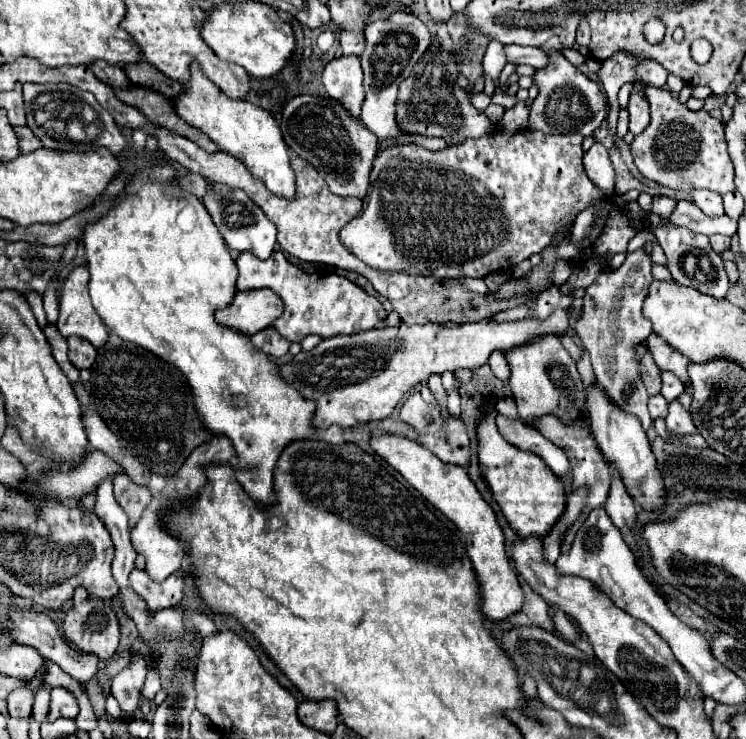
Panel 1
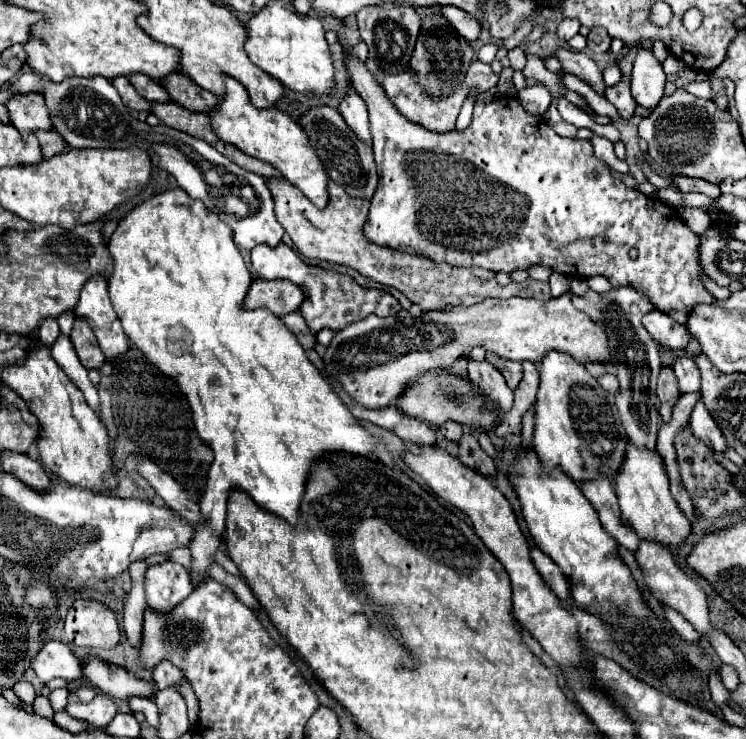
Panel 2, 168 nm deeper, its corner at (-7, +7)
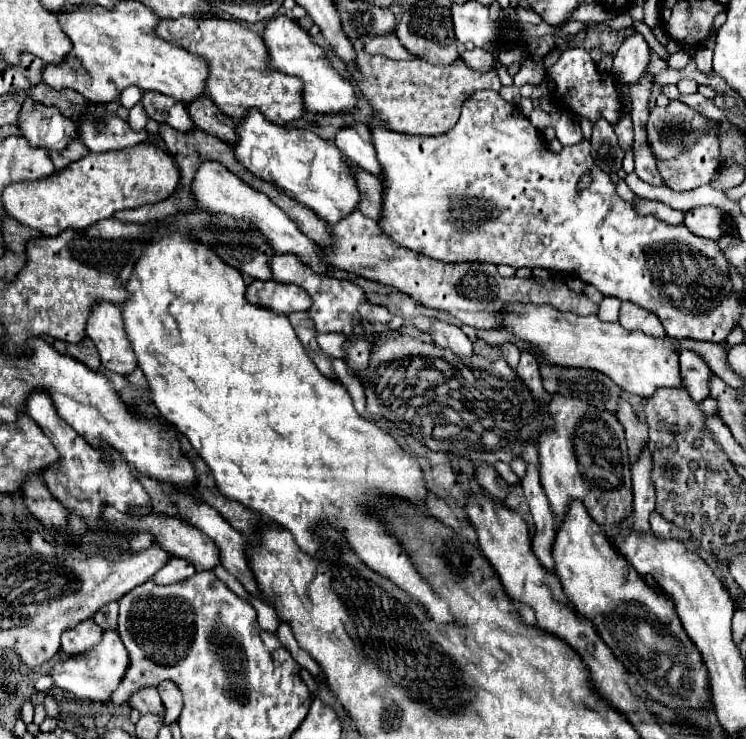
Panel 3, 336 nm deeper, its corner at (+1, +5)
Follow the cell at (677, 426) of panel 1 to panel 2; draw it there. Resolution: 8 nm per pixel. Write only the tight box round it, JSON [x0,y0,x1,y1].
[689,402,729,454]

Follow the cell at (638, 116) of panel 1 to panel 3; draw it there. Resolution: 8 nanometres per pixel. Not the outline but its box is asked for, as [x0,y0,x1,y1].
[613,32,649,84]

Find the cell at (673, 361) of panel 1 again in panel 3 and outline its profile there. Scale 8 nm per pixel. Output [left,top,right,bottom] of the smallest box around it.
[619,302,665,340]

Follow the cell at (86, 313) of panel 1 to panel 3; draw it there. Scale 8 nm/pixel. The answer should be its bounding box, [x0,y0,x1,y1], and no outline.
[87,302,137,374]

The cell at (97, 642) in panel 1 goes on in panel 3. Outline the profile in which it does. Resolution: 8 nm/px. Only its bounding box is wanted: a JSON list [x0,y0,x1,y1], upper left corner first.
[61,618,103,654]

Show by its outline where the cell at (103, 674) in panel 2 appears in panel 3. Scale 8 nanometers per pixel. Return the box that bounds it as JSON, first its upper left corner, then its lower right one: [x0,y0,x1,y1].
[127,686,163,714]

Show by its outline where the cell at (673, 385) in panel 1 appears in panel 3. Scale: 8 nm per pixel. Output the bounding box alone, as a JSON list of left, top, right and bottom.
[679,350,711,402]

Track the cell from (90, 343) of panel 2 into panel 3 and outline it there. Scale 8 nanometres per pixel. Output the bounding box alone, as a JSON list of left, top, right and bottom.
[67,336,99,370]

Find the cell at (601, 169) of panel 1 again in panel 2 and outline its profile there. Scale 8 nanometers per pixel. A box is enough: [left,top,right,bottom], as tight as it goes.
[589,134,629,174]

